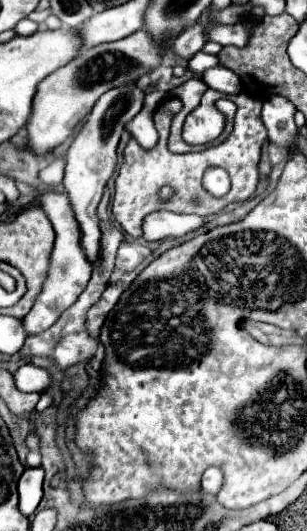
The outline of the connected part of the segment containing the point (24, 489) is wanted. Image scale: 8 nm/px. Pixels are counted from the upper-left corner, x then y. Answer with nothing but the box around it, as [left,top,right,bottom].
[18,467,44,515]

